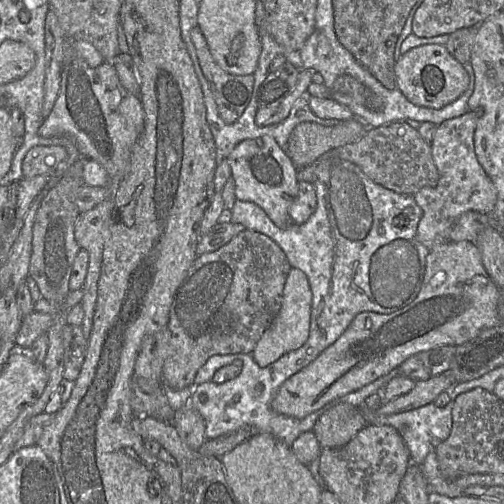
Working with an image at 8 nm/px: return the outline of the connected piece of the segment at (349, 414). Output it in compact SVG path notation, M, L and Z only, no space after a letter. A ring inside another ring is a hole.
M339 403L318 418L312 431L322 449L339 448L346 445L366 425L360 408Z

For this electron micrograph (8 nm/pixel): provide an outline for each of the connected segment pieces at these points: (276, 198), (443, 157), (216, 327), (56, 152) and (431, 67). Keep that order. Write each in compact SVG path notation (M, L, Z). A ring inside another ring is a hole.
M264 135L244 140L233 149L227 160L235 182L236 198L255 203L279 228L287 228L292 223L289 209L298 194L298 169L275 139Z
M474 111L447 119L437 125L431 151L439 172L435 186L424 187L413 194L416 204L422 210L416 238L427 248L450 241L450 232L457 218L464 212L476 211L492 214L497 201L497 191L478 162L474 149L474 132L479 116Z
M244 229L243 231L239 232L220 249L214 252L205 253L197 256L190 268L188 269L187 274L182 280L178 289L176 290L170 308L167 327L171 332L171 346L168 349L168 357L165 359L162 369L162 384L177 390L189 386L194 386L194 381L199 369L206 363L206 361L211 356L218 354L251 354L257 342L259 341L263 333L267 330L267 328L271 325L281 308L283 302L284 286L291 268L292 267L285 253L274 240L262 233L248 229Z
M37 145L32 147L22 162L25 178L53 174L56 168L67 159L67 150L59 145Z
M425 44L400 55L394 65L397 88L413 104L433 109L442 108L456 100L469 85L469 75L445 48L439 44Z

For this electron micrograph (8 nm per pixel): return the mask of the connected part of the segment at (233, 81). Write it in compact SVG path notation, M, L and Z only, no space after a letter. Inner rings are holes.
M199 25L191 29L191 38L197 50L200 66L216 101L220 117L226 124L236 122L252 98L254 75L234 75L223 70L214 60Z

